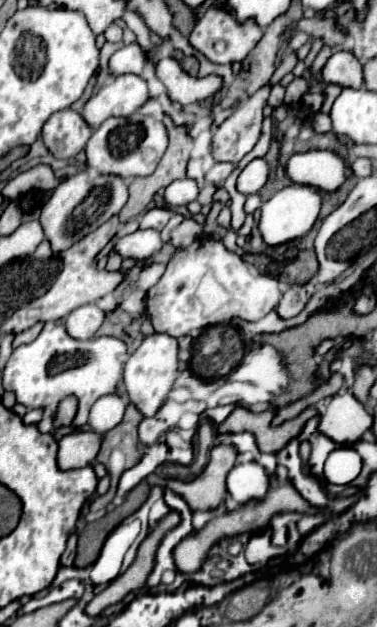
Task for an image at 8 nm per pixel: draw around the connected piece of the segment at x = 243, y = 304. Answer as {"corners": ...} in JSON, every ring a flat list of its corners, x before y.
{"corners":[[201,235,189,247,175,251,159,283,147,291,145,313,157,333,179,339,185,335,197,337,205,327,227,325,235,317,257,321,273,311,279,299,277,279,253,275,237,253,227,251,221,241]]}

